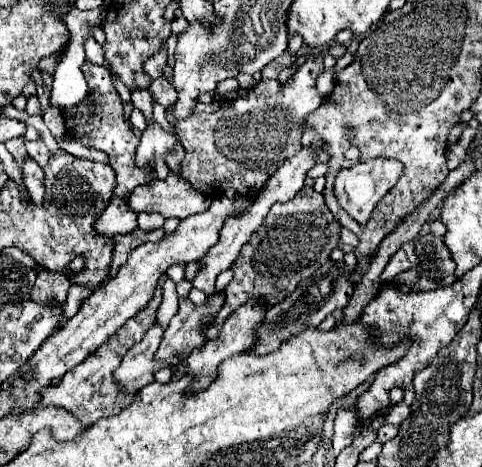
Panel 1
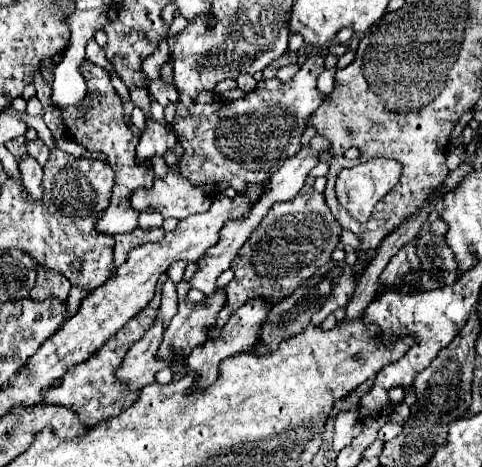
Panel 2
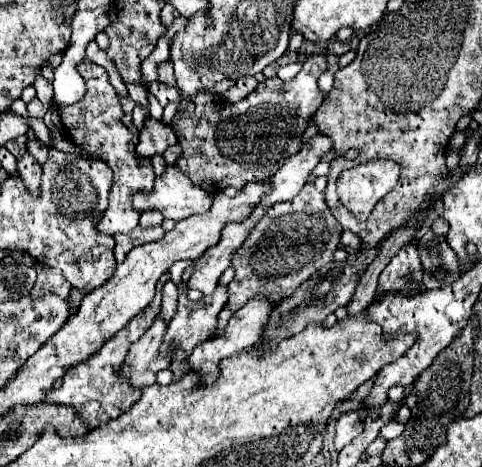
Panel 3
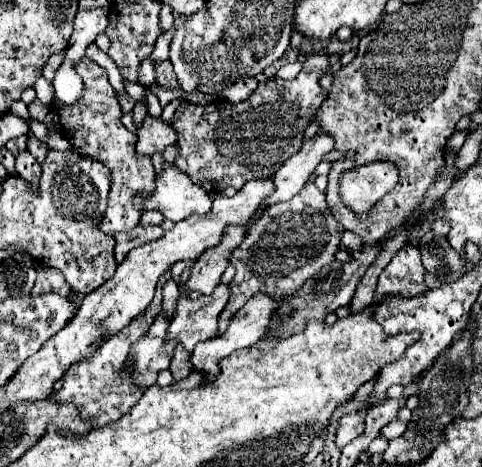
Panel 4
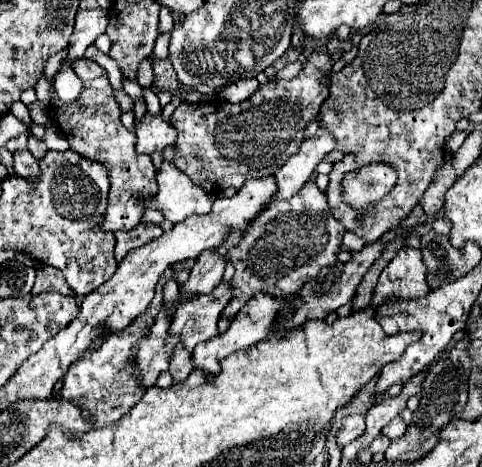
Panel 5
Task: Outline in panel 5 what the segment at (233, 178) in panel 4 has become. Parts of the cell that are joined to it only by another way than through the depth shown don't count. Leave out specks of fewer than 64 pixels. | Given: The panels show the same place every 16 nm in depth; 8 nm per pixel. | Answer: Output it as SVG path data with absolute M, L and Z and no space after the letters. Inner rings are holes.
M312 52L298 76L292 80L274 78L240 104L230 104L226 100L196 104L182 102L172 114L172 124L178 130L174 144L174 166L194 184L204 188L210 182L218 190L228 186L238 190L250 178L274 174L288 160L288 156L298 152L308 122L316 120L320 104L328 100L330 90L324 84L324 78L330 76L330 54Z

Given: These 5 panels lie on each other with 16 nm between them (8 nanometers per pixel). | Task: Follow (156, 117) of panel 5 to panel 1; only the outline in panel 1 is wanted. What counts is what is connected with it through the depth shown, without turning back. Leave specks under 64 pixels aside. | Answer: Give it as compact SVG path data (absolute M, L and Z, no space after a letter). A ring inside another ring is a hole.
M148 122L146 130L142 132L140 144L136 148L136 164L142 168L154 166L154 158L164 158L176 144L174 134L166 132L160 124Z

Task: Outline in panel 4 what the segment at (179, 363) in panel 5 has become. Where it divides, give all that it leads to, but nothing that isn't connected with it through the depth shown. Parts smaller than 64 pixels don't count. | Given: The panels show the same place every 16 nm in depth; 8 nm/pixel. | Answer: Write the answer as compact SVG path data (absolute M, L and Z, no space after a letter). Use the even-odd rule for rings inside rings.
M176 346L174 350L174 356L170 360L170 372L174 376L174 380L184 380L190 372L192 372L192 362L190 362L190 356L188 352L184 352L184 348Z

